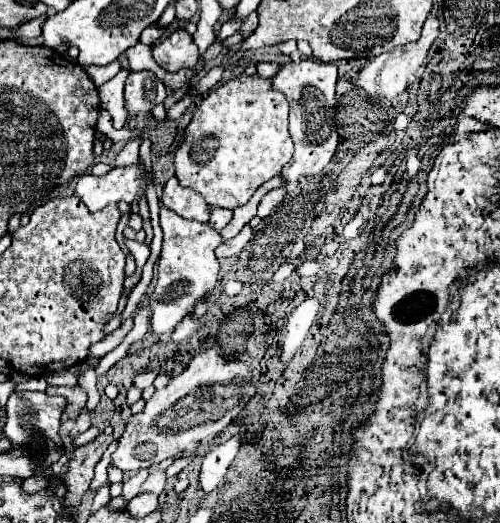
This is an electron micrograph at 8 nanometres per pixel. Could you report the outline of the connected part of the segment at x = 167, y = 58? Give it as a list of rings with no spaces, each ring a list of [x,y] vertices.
[[[178,28],[162,42],[152,46],[152,56],[164,70],[176,72],[180,68],[192,68],[200,58],[200,50],[188,32]]]

